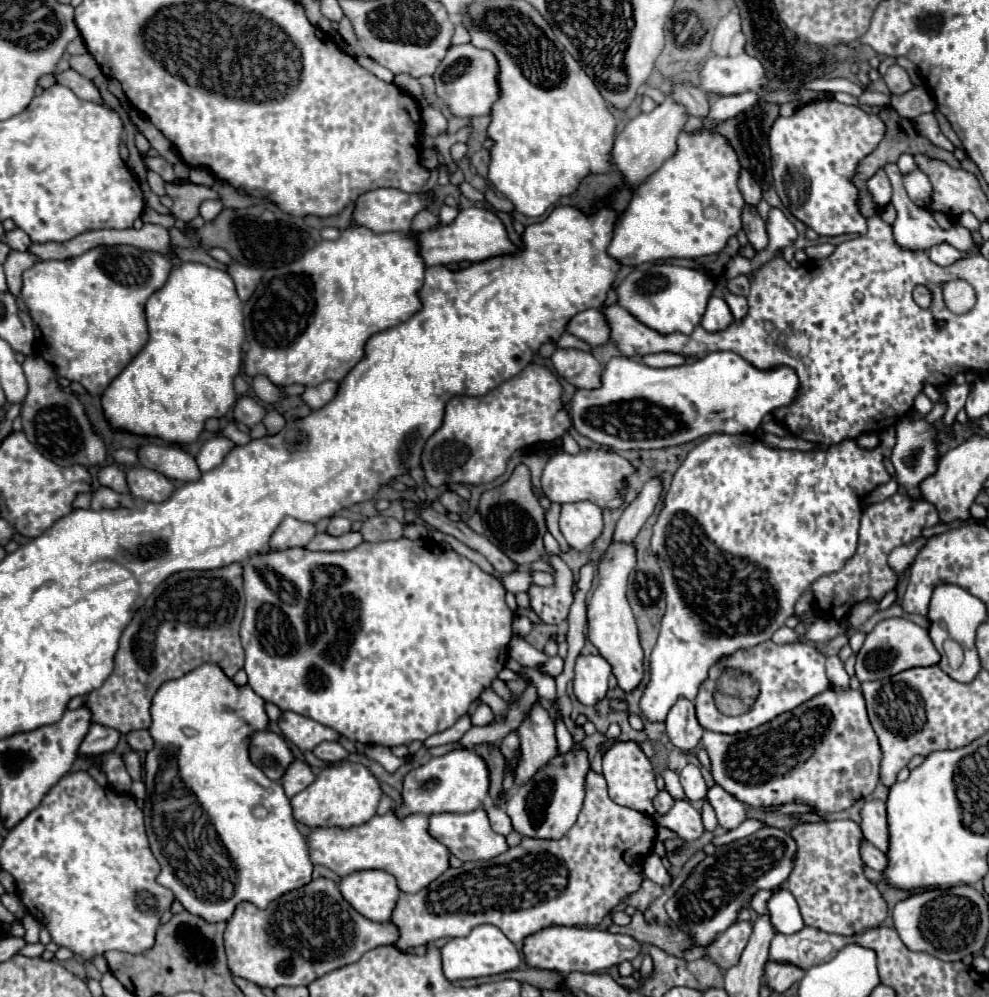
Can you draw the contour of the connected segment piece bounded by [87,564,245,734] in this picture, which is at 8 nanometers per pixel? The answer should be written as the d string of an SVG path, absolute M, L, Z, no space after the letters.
M241 564L205 572L187 570L169 576L145 600L133 622L123 632L111 676L101 688L87 696L93 722L117 728L123 734L131 730L147 730L151 726L151 700L163 682L181 678L207 662L217 664L227 678L233 678L243 668L243 648L239 642L243 608L245 594Z

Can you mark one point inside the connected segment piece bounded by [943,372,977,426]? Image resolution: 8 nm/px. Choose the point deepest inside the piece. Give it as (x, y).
(955, 395)

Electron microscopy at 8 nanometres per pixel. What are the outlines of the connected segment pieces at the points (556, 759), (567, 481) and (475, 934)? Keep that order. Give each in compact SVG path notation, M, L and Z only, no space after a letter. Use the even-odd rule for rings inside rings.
M579 744L567 754L553 756L537 774L517 788L517 792L507 800L505 812L511 816L515 832L529 838L559 838L565 836L567 828L575 824L585 798L585 776L589 772L587 750ZM519 804L527 804L519 810Z
M595 448L595 450L579 450L577 454L559 452L547 462L543 470L541 490L551 502L557 504L587 500L603 510L605 508L615 510L623 506L623 488L627 486L627 476L631 476L633 472L635 472L633 464L613 450Z
M483 924L471 930L465 938L453 938L443 948L443 972L449 980L461 980L461 978L479 978L479 976L491 976L501 972L517 970L521 964L521 954L513 946L513 942L495 926Z

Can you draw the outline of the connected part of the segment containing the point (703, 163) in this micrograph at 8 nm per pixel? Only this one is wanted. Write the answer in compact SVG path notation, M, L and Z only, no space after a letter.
M703 130L695 134L681 132L677 146L677 154L665 160L663 166L635 190L629 208L625 210L613 232L607 254L621 266L635 266L667 258L699 258L707 254L719 254L725 248L727 240L741 230L741 210L745 204L737 188L741 166L729 142L721 134Z

